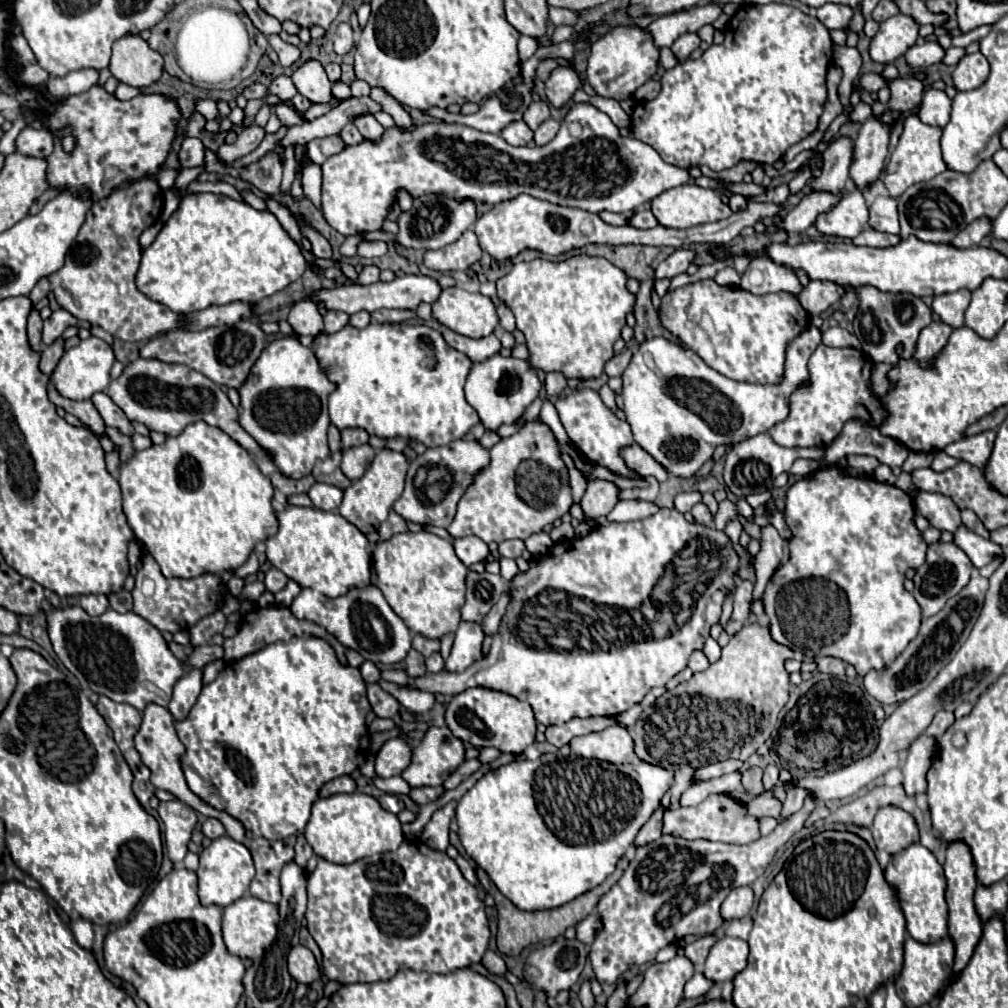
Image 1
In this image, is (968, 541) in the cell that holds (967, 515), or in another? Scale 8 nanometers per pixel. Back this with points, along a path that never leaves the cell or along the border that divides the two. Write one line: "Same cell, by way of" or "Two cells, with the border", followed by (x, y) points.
Two cells, with the border (961, 523), (965, 524), (972, 532), (976, 532), (978, 536), (990, 539)

